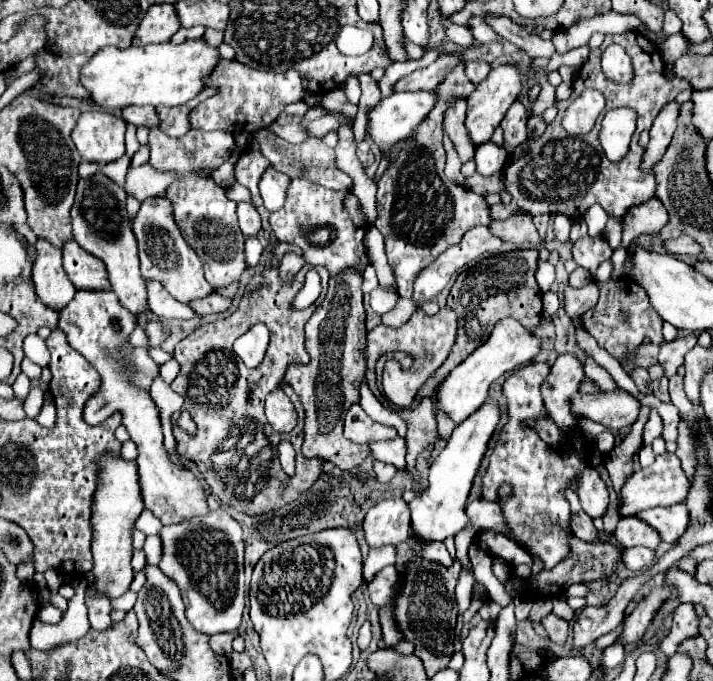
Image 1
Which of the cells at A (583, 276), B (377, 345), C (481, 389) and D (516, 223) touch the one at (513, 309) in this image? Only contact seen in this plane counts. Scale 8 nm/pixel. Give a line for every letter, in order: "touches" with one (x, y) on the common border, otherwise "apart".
A: apart
B: touches (457, 328)
C: touches (480, 345)
D: touches (523, 247)

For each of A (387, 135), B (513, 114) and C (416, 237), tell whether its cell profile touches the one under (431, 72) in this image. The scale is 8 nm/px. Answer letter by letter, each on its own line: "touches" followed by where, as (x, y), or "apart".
A: touches (414, 91)
B: apart
C: touches (446, 72)

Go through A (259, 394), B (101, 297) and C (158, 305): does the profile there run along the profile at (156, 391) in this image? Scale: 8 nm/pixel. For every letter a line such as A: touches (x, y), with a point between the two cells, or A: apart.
A: touches (175, 412)
B: touches (162, 433)
C: apart

